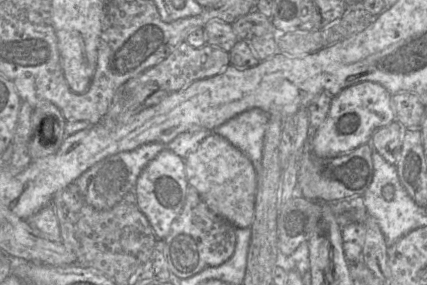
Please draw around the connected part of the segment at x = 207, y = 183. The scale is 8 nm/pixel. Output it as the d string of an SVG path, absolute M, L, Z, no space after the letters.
M212 133L185 161L185 175L208 208L235 228L250 228L254 218L257 174L249 158L224 137Z

